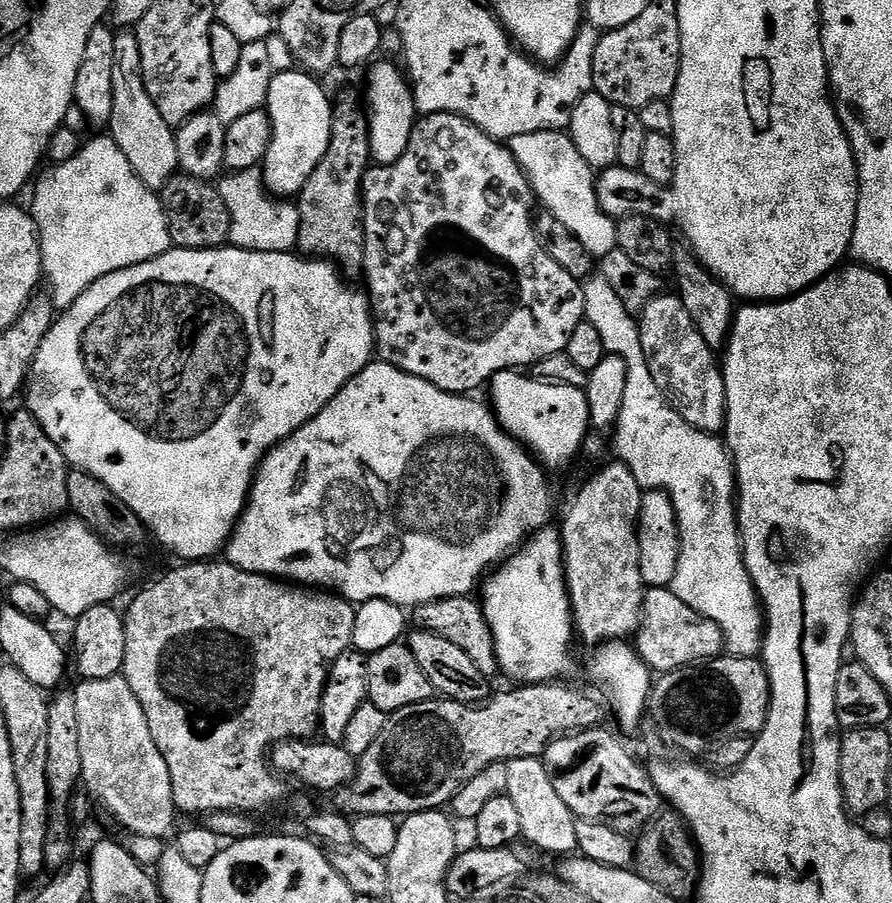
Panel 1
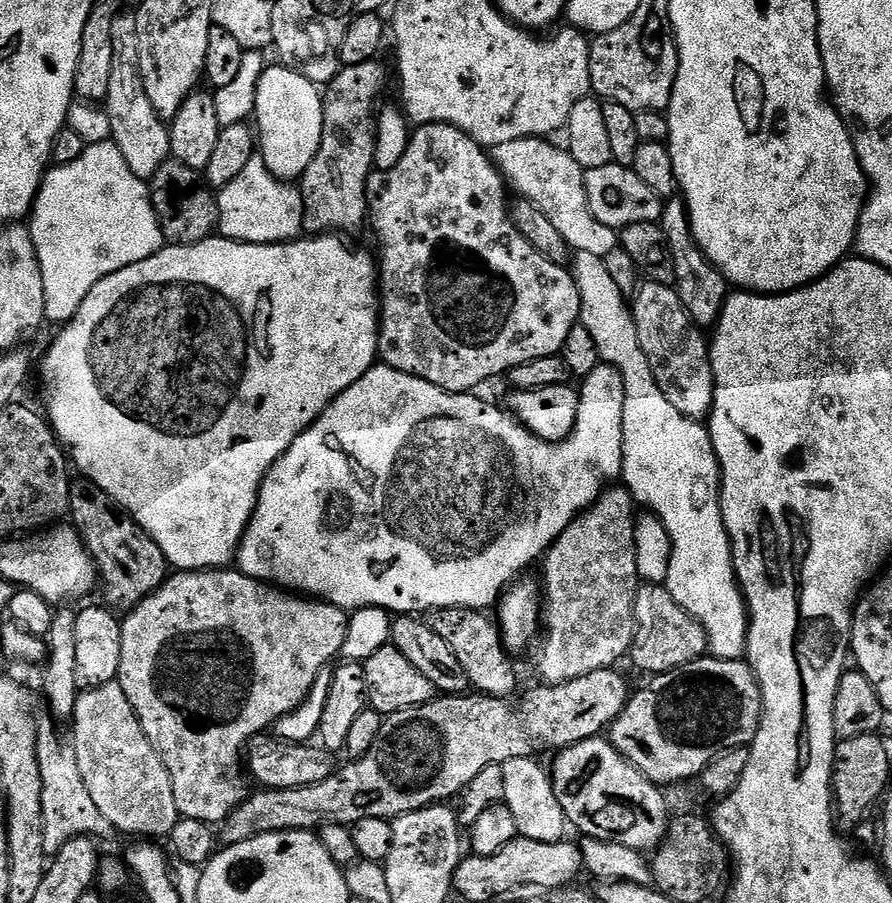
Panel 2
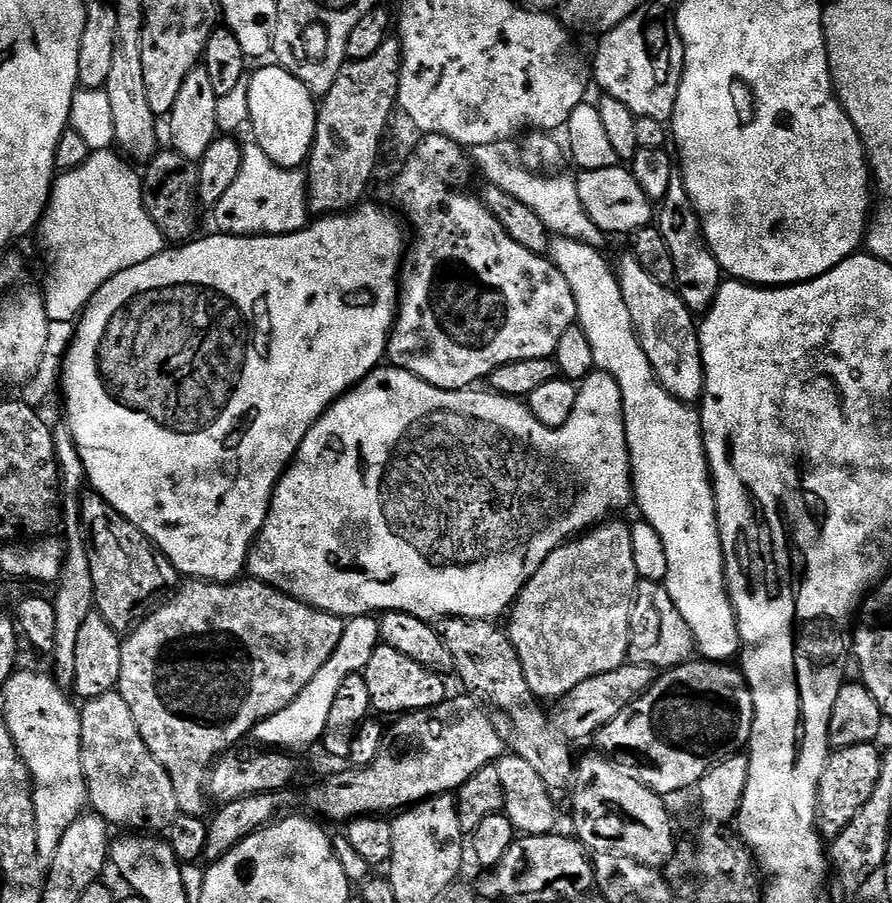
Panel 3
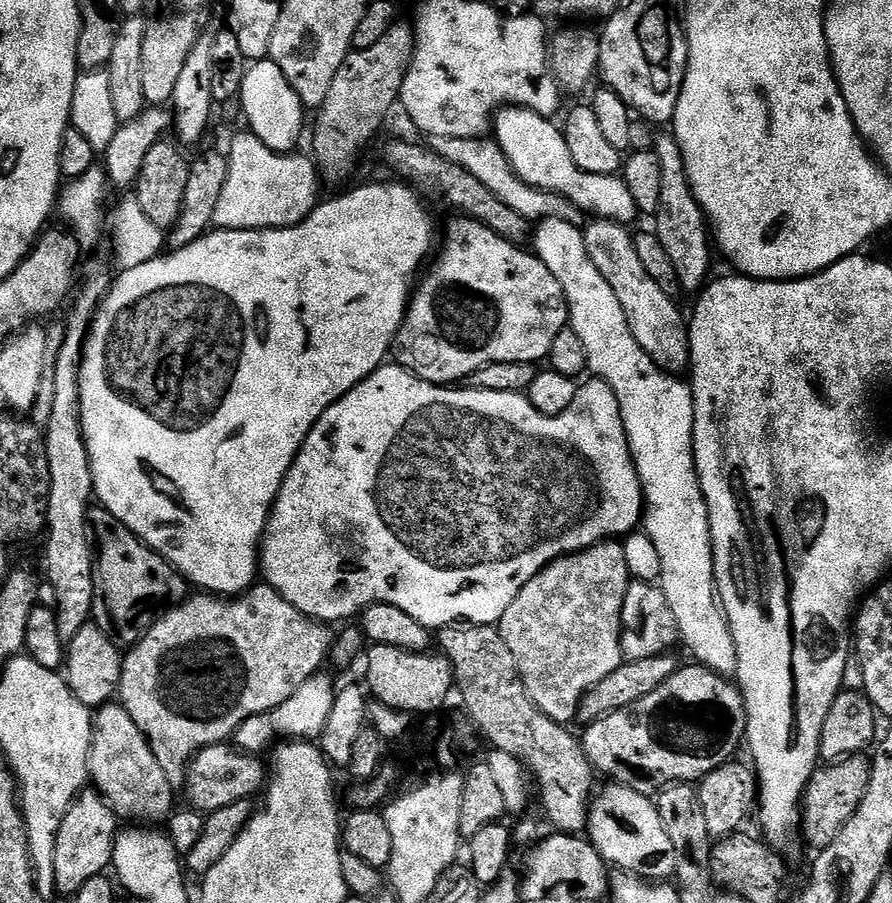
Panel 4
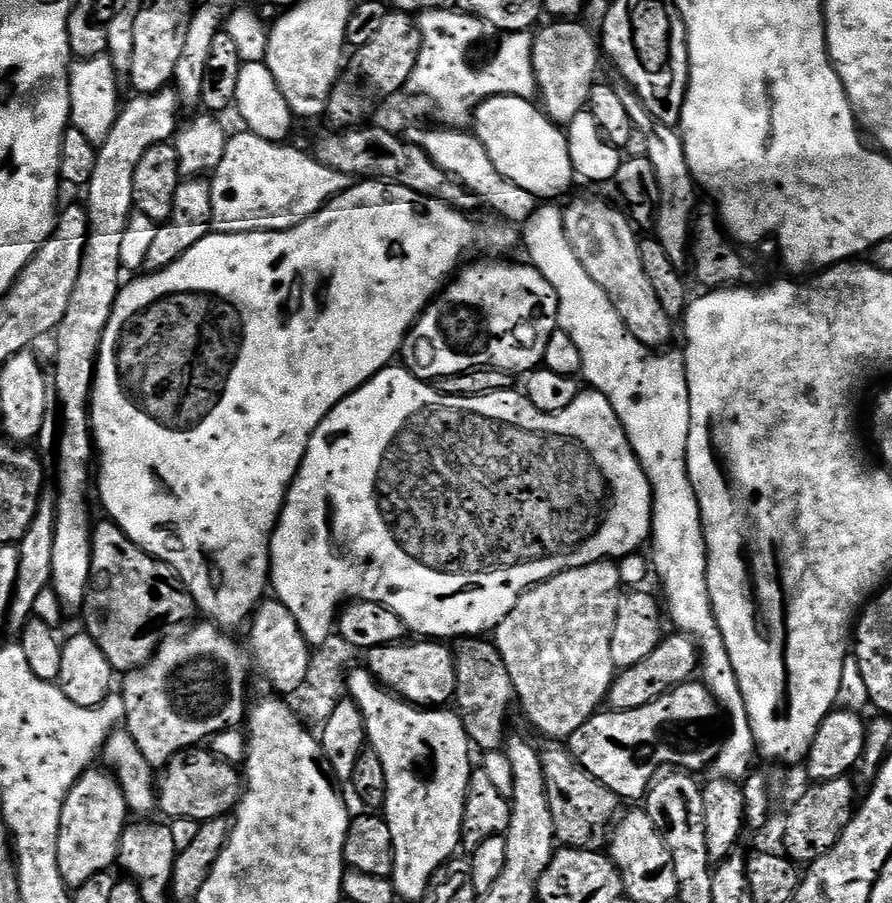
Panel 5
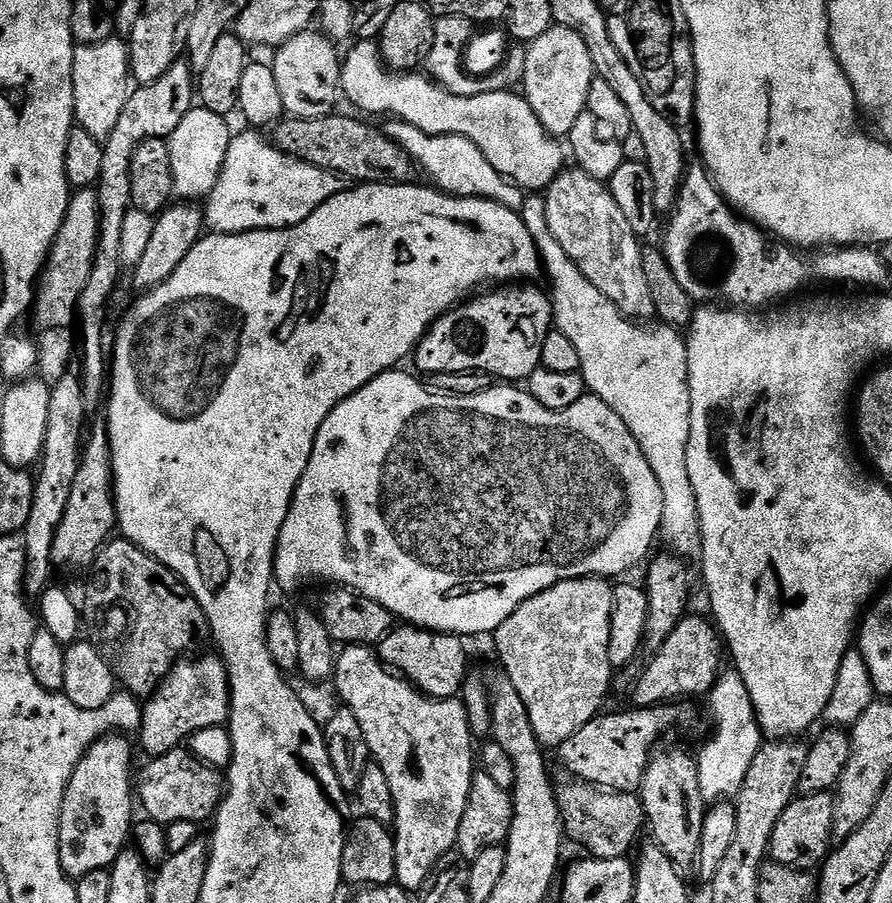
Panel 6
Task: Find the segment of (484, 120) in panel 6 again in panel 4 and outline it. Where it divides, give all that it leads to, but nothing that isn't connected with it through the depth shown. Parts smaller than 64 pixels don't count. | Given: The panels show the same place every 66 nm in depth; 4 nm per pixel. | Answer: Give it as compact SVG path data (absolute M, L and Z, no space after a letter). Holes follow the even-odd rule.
M505 106L494 117L494 139L506 154L513 170L519 174L530 186L541 188L543 192L554 192L570 201L581 213L589 212L589 217L601 220L613 220L615 224L631 225L631 220L638 216L638 209L634 202L634 194L626 186L623 175L607 176L606 174L586 174L574 166L574 158L570 158L566 138L561 125L553 122L549 117L540 116L528 108Z

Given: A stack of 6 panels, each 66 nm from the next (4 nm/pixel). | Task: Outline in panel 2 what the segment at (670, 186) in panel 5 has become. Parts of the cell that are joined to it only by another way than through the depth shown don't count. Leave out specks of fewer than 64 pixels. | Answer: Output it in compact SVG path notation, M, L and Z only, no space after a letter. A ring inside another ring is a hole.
M672 198L664 205L664 212L658 221L662 234L670 246L670 258L674 258L674 278L676 293L688 316L701 330L715 329L724 303L730 295L730 285L721 272L706 258L692 233L692 223L688 217L688 206L683 199Z

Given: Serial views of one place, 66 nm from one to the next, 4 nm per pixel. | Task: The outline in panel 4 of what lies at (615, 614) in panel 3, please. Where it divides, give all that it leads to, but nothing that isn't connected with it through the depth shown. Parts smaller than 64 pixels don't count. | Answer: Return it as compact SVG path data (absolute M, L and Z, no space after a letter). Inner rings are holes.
M609 538L602 544L595 544L594 547L588 548L585 552L574 552L571 556L561 556L553 564L547 564L534 578L530 578L530 582L526 582L526 586L522 586L518 598L514 598L514 602L510 602L509 608L506 609L506 614L502 614L498 627L502 634L502 642L506 642L510 654L514 654L518 674L526 686L530 699L537 702L545 702L544 700L573 700L573 702L579 702L584 699L584 695L589 688L598 686L598 682L602 682L602 678L606 678L610 674L614 674L614 670L618 670L618 666L624 660L622 646L620 645L620 627L622 626L622 606L626 602L629 583L630 577L626 566L624 545Z

